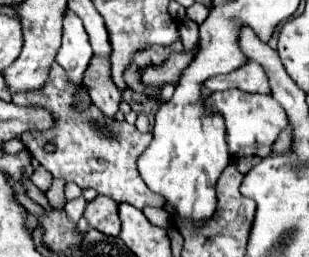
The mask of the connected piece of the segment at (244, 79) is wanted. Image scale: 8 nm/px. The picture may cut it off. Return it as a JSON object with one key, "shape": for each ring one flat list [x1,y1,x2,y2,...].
{"shape":[[248,62,242,68,224,74,224,76,214,76,204,84,210,92,216,90,242,90,242,92,252,92,252,94,272,94,270,92,270,84,268,84,268,76,264,72,264,68,258,62]]}

